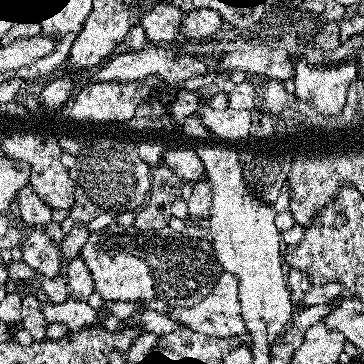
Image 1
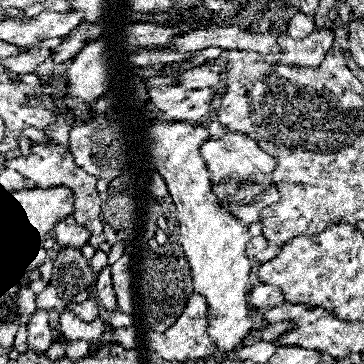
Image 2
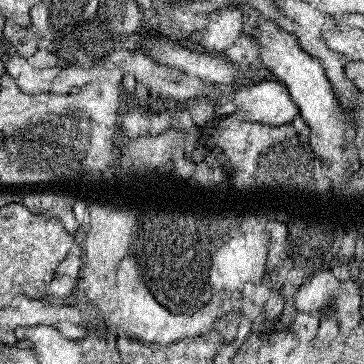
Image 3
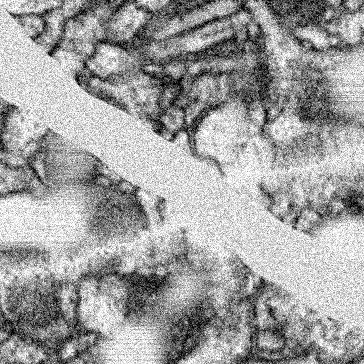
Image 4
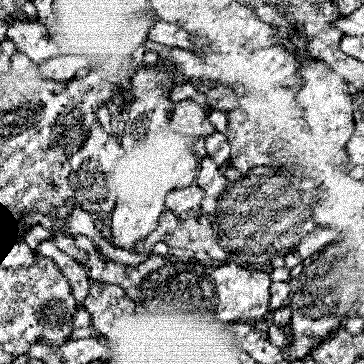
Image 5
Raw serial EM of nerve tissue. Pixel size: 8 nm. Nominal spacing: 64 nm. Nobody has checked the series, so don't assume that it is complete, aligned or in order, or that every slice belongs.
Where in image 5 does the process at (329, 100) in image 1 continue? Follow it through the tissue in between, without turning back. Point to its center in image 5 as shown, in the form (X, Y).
(30, 37)

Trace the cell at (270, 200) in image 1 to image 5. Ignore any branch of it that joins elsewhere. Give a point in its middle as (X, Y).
(92, 174)

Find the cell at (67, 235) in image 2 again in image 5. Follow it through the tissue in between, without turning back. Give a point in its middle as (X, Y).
(320, 239)

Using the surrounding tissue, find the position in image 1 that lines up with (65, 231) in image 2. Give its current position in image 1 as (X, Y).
(30, 205)

